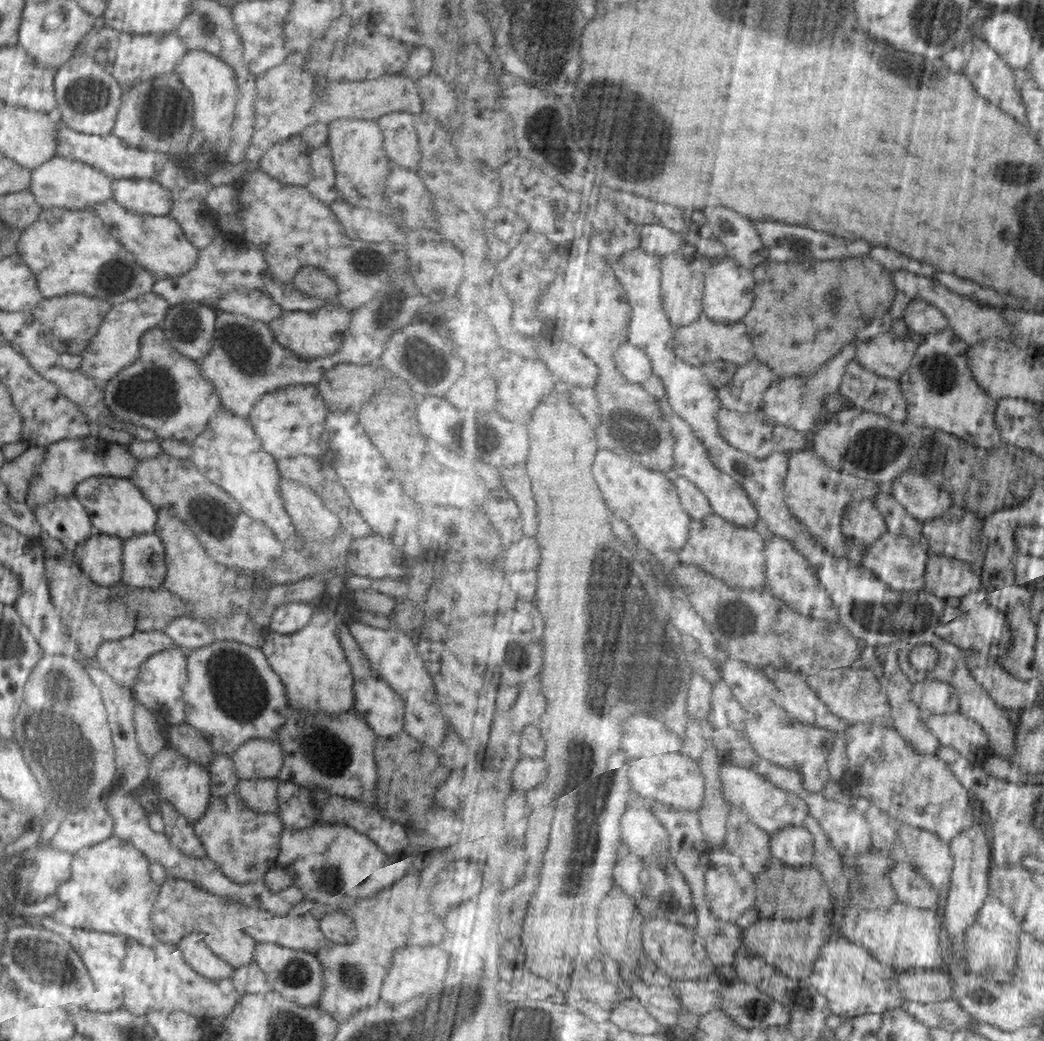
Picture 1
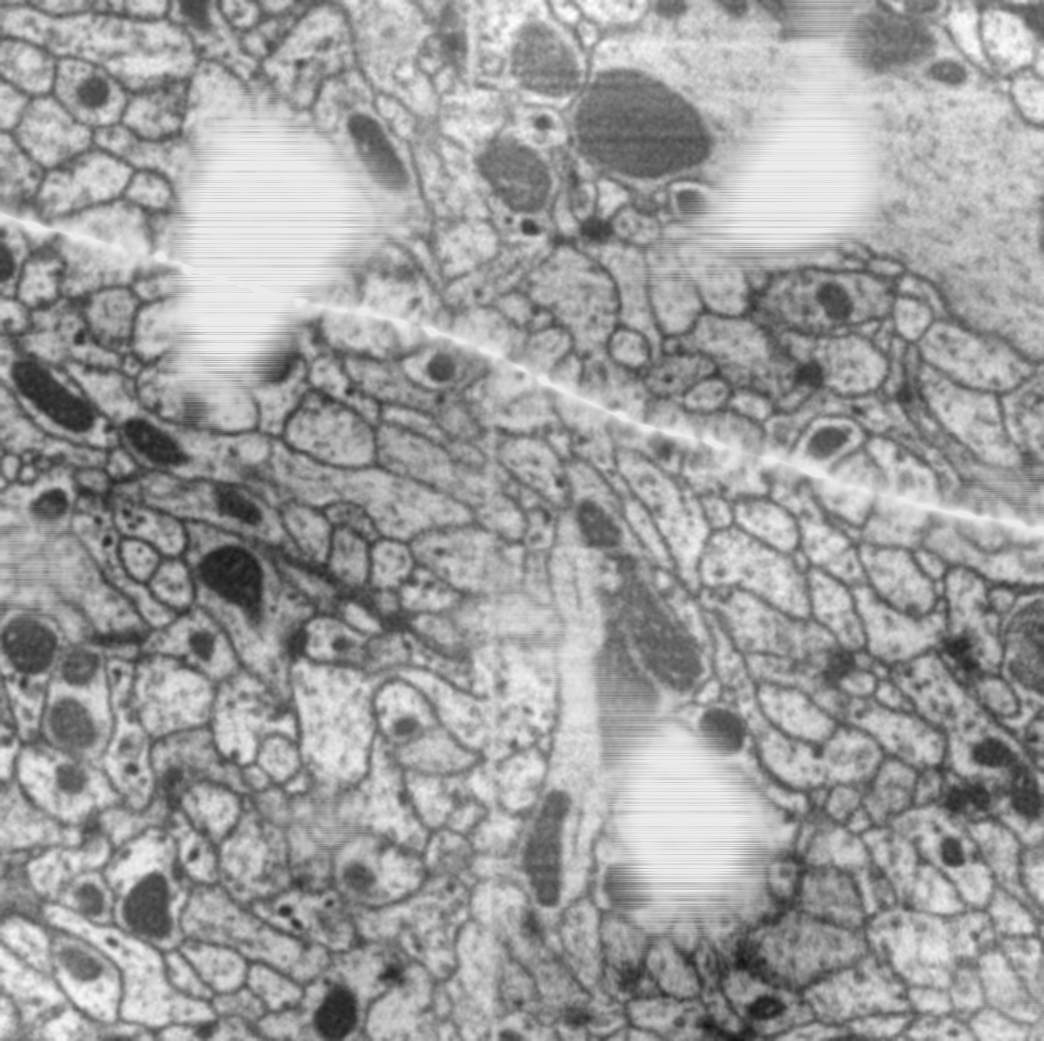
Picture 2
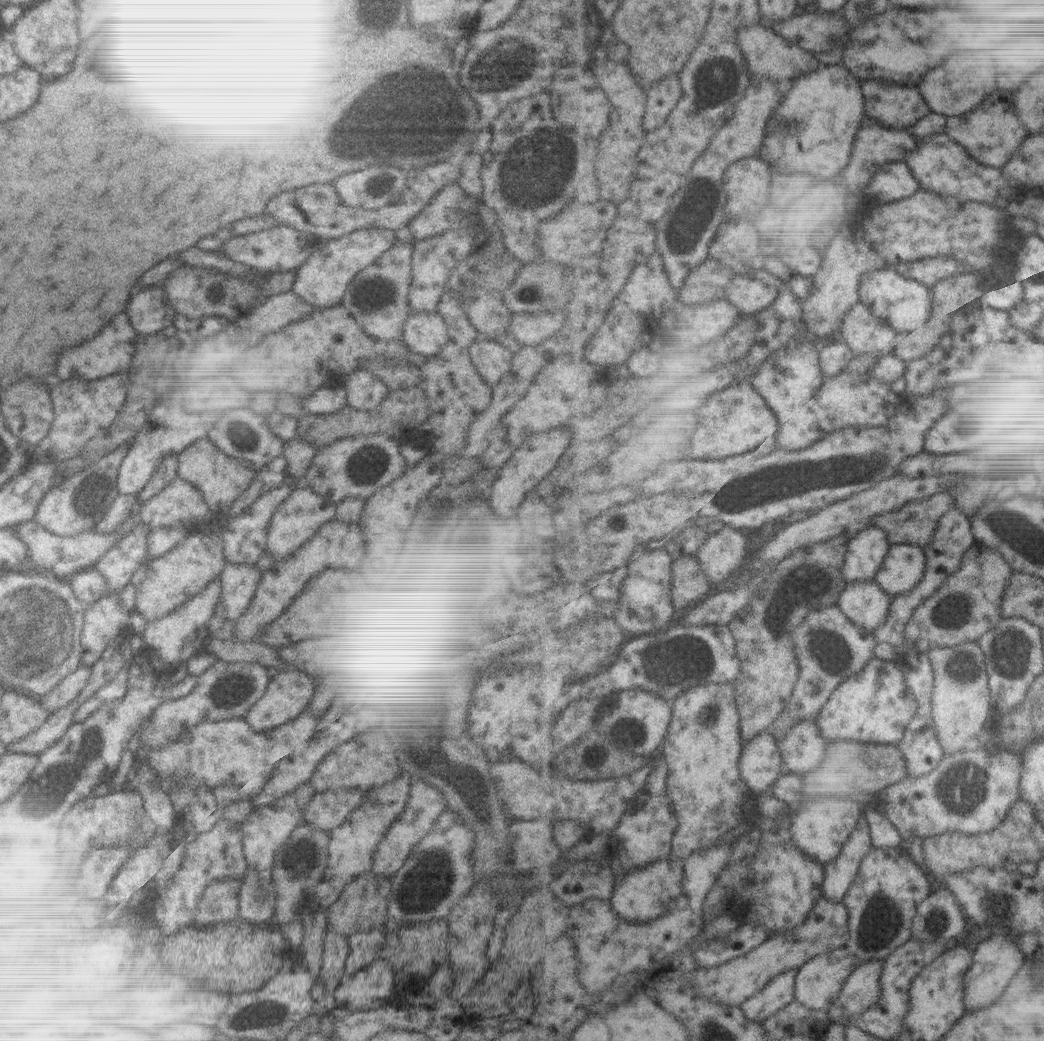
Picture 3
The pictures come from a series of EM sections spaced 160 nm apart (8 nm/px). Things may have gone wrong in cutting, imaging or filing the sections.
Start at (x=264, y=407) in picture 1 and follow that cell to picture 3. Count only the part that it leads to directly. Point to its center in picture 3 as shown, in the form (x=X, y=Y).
(x=737, y=421)

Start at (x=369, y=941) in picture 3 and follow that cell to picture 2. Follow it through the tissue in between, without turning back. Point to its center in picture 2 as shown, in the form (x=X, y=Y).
(x=686, y=934)

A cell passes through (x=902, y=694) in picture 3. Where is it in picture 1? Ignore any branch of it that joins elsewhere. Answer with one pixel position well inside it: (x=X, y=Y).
(x=160, y=681)

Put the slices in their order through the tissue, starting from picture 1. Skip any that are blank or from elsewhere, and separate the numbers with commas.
1, 2, 3

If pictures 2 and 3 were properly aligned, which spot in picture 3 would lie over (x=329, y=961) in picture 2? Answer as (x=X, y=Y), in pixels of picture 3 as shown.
(x=707, y=969)

